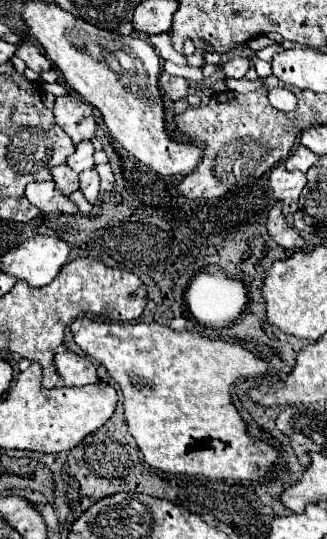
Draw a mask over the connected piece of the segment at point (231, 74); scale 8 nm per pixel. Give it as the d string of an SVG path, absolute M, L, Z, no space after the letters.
M233 57L229 61L223 63L223 71L225 71L225 77L229 79L241 79L245 77L245 73L249 71L251 67L251 61L245 59L245 57Z

